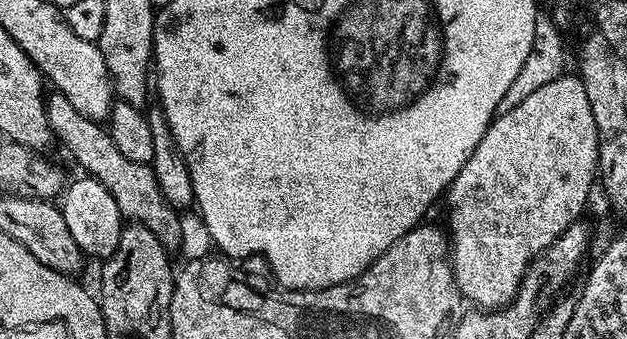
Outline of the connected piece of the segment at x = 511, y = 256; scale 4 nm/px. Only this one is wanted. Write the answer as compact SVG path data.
M566 73L555 77L555 81L549 82L547 85L542 85L541 88L535 89L535 93L528 95L523 101L519 101L519 105L515 105L515 109L510 109L509 112L503 113L502 115L497 115L493 122L490 123L487 133L483 133L483 141L479 141L479 145L475 145L475 153L471 153L471 157L463 165L463 169L455 177L455 181L449 187L447 192L447 200L449 199L449 223L447 222L447 234L449 236L449 241L451 244L451 258L453 260L453 276L457 282L457 288L461 290L462 296L466 300L469 299L474 308L477 309L496 309L499 307L506 307L507 304L517 296L517 291L521 287L521 278L525 276L525 272L529 270L529 265L532 263L535 256L542 254L548 249L548 247L557 240L561 234L563 234L566 229L568 229L573 223L578 222L582 218L581 210L585 207L585 202L589 199L589 194L593 191L593 183L595 187L595 180L599 175L599 164L597 161L597 126L595 125L595 113L591 113L591 101L587 101L587 89L583 85L580 74L577 73Z

